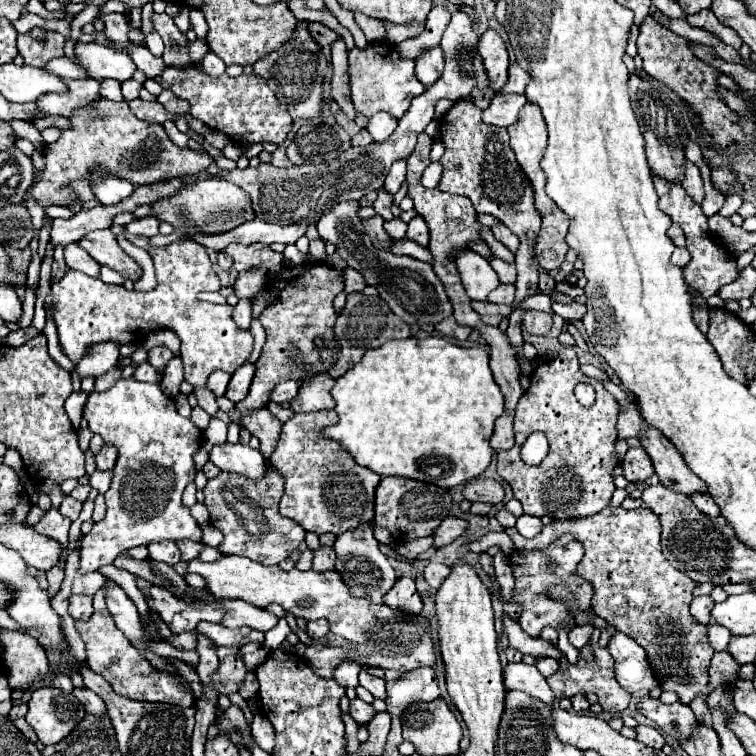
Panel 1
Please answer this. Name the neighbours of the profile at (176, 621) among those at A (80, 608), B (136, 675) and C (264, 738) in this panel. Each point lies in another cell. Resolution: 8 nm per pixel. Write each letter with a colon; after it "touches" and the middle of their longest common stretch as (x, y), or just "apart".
A: apart
B: apart
C: apart

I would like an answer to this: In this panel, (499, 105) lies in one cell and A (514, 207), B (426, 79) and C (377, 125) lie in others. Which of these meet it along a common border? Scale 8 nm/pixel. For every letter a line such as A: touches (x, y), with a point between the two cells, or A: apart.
A: touches (491, 124)
B: apart
C: apart

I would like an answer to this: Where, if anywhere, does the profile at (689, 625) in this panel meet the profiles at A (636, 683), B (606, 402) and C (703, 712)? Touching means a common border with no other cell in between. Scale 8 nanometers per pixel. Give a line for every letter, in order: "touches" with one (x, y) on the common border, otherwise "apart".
A: touches (643, 650)
B: touches (581, 518)
C: touches (697, 697)

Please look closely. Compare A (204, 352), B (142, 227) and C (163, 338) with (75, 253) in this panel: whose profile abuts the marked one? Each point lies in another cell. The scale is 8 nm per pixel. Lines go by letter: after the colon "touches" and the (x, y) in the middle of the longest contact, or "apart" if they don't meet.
A: touches (83, 272)
B: apart
C: apart

